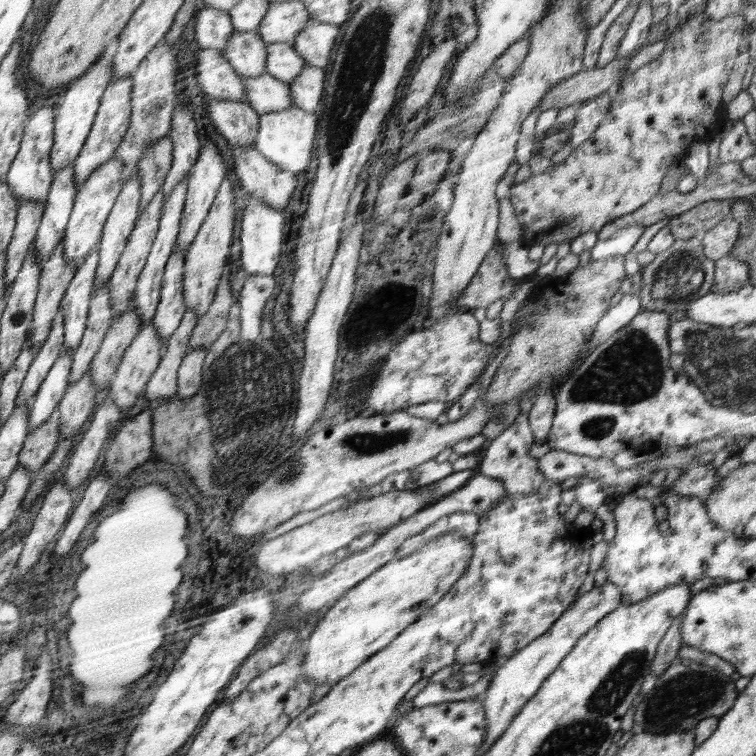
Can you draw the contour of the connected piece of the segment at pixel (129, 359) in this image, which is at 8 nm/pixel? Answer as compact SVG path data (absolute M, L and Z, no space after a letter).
M151 322L141 327L125 352L117 368L116 377L109 383L108 397L123 412L136 402L146 382L160 366L162 342L158 340L156 331L156 325Z

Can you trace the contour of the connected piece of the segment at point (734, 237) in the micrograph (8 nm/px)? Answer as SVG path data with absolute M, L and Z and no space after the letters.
M724 220L701 236L703 253L712 260L724 258L740 238L739 220Z

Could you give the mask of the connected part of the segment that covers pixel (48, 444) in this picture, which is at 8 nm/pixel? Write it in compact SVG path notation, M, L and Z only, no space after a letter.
M57 409L54 413L46 420L46 423L42 423L34 433L28 437L24 451L20 456L20 463L27 466L32 470L32 474L35 475L44 464L50 461L52 453L60 441L60 414Z

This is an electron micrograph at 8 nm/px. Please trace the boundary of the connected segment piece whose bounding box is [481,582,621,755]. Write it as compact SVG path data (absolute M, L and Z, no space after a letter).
M608 582L594 586L589 592L576 599L544 635L508 657L508 660L493 675L486 690L485 720L488 722L489 732L481 746L482 755L493 746L493 742L498 740L505 728L510 726L512 720L520 714L520 709L538 692L544 680L576 646L578 640L620 603L619 586Z

